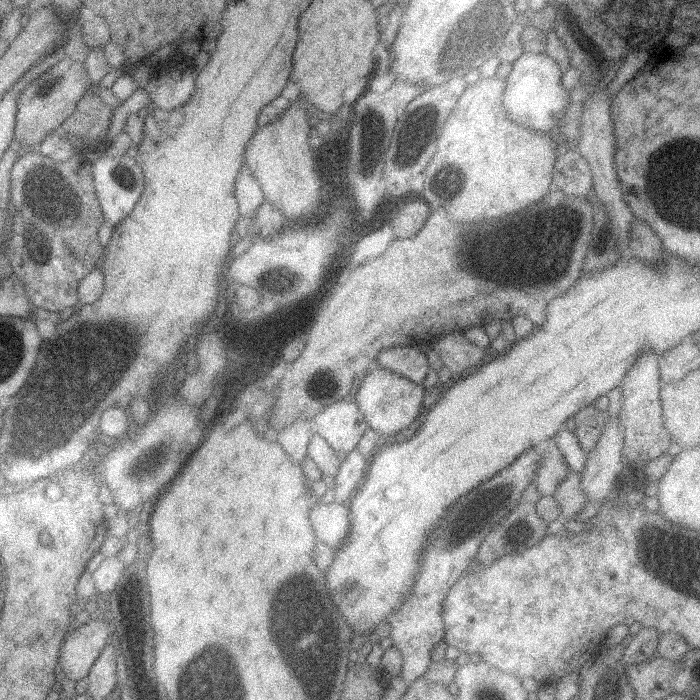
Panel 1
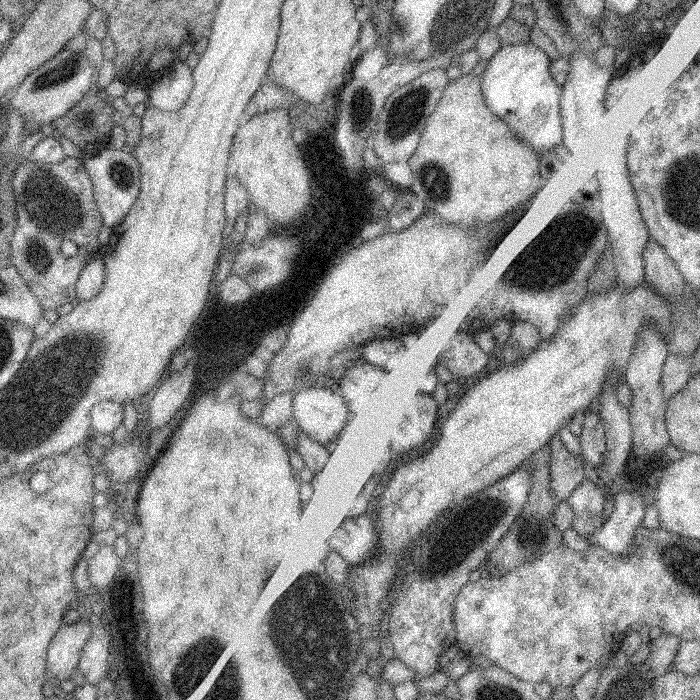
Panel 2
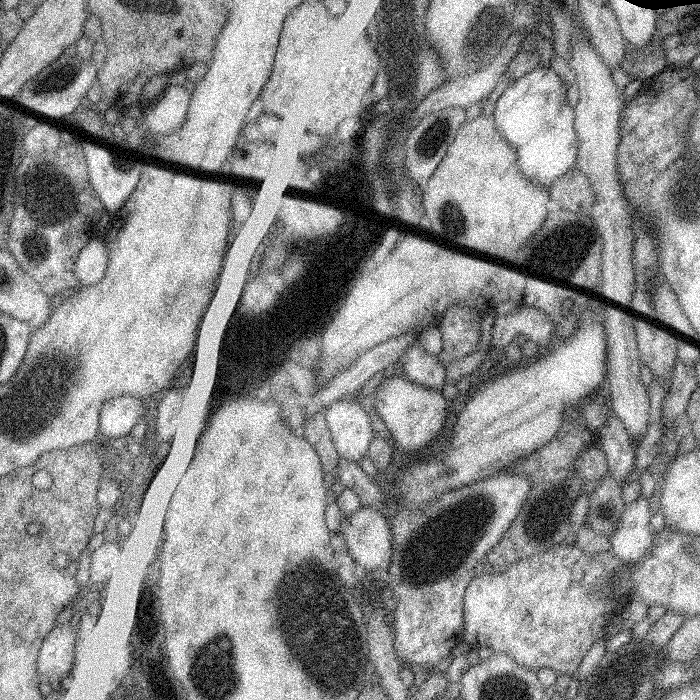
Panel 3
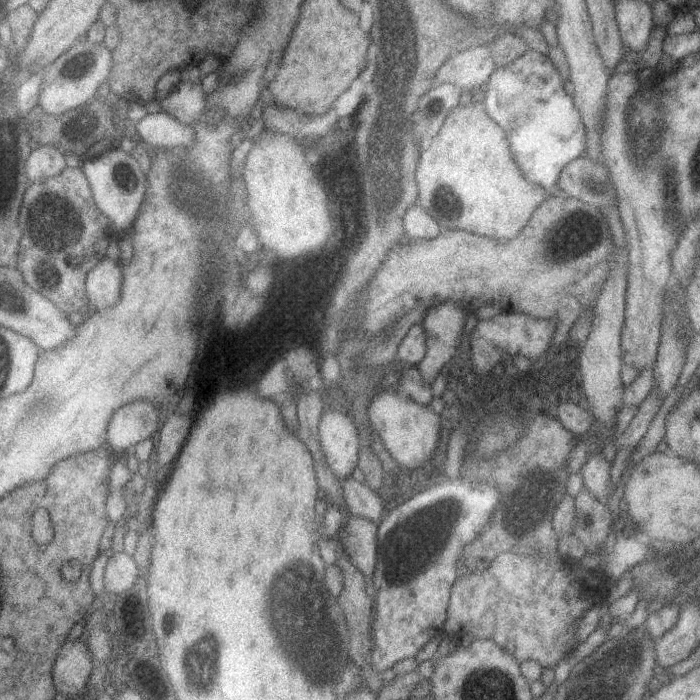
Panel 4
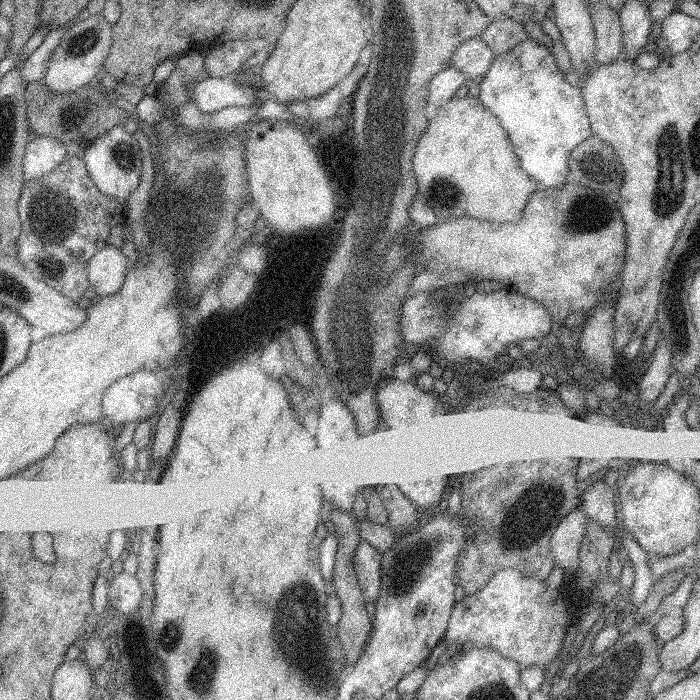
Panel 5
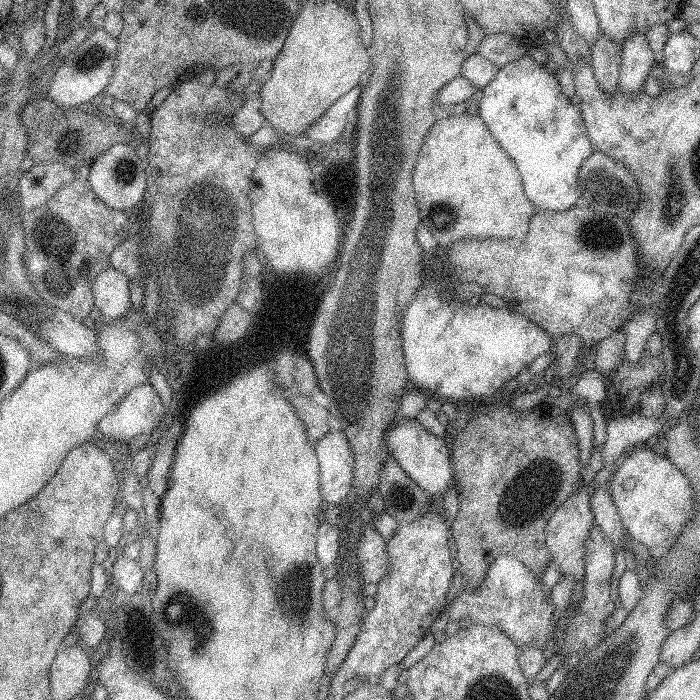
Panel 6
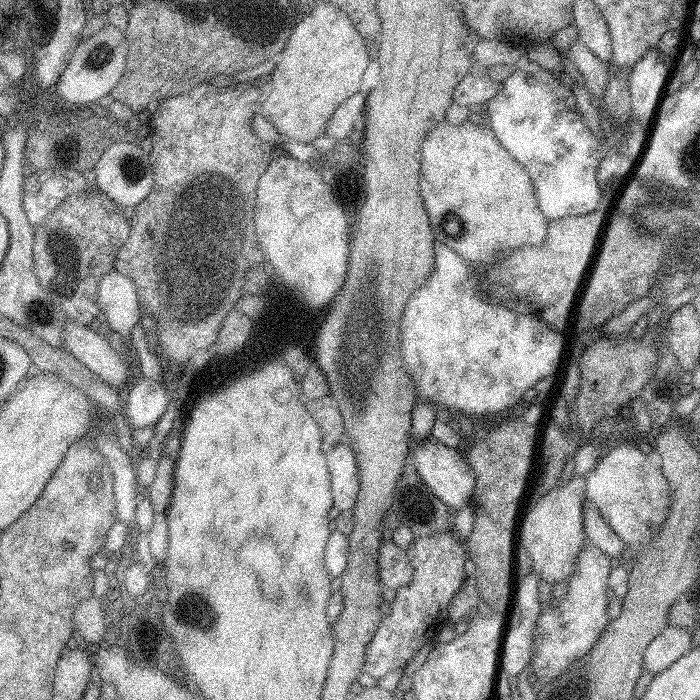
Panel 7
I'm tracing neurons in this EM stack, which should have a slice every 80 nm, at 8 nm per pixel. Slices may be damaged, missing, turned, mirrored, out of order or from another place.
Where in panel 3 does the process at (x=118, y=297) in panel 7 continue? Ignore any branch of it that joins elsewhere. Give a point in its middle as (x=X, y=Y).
(x=92, y=266)

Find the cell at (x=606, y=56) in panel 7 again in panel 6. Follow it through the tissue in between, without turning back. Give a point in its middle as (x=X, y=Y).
(x=584, y=17)

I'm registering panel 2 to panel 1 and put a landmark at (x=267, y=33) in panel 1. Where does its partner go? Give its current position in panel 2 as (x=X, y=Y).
(x=254, y=24)

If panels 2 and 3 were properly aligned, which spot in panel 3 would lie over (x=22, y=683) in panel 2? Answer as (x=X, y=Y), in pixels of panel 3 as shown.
(x=16, y=679)

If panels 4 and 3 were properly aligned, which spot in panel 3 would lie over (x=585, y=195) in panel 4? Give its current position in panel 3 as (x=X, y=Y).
(x=583, y=207)

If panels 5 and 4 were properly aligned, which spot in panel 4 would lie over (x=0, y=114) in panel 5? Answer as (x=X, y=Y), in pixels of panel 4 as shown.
(x=0, y=132)

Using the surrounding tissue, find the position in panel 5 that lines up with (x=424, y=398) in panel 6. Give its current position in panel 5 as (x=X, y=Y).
(x=423, y=371)

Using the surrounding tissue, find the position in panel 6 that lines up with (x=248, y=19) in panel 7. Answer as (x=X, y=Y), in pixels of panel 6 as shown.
(x=244, y=18)

